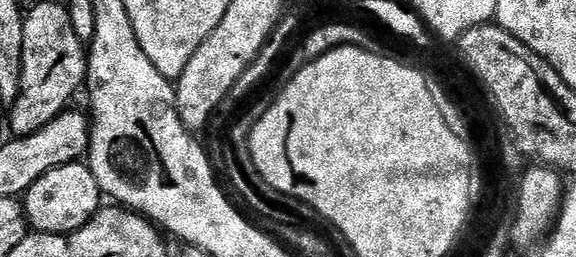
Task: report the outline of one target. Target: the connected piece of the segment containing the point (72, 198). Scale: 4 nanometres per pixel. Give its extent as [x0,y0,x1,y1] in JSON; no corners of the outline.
[22,161,102,234]

